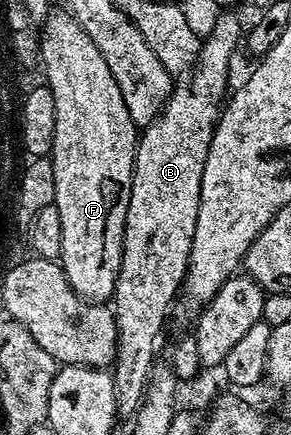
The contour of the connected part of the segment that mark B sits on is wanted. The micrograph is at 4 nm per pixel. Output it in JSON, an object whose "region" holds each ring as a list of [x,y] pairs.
{"region":[[[233,16],[219,17],[209,37],[202,39],[195,67],[174,87],[165,109],[144,125],[137,141],[119,278],[111,297],[113,315],[117,318],[117,358],[111,375],[117,395],[117,415],[121,418],[136,417],[141,407],[154,371],[153,355],[157,352],[161,327],[185,283],[195,222],[199,218],[203,166],[227,96],[229,63],[242,40],[240,22]]]}

